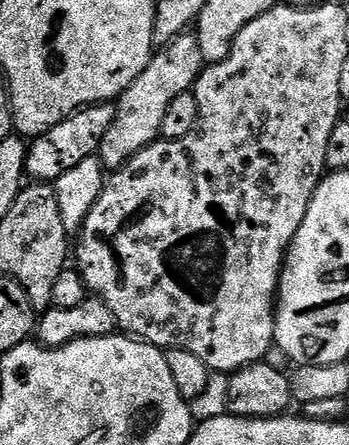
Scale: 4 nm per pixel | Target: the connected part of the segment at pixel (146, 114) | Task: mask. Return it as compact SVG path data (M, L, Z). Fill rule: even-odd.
M192 32L178 36L178 40L174 40L169 46L159 47L153 53L142 76L138 76L138 80L134 80L134 84L130 84L130 88L126 88L126 92L122 92L115 103L114 124L110 124L110 132L106 132L102 139L98 155L105 171L119 170L138 152L142 152L142 148L160 138L162 120L165 119L171 102L177 96L182 96L182 92L195 87L205 65L202 47L198 45L196 35Z

